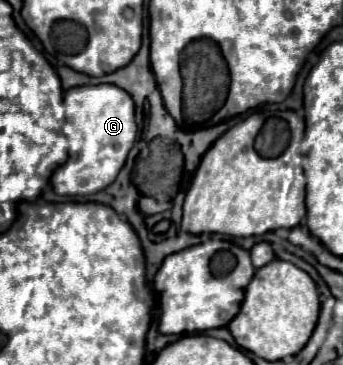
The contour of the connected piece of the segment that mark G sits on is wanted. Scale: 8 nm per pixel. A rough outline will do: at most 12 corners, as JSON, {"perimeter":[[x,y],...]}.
{"perimeter":[[116,85],[64,95],[74,155],[58,195],[108,187],[134,145],[132,97]]}

